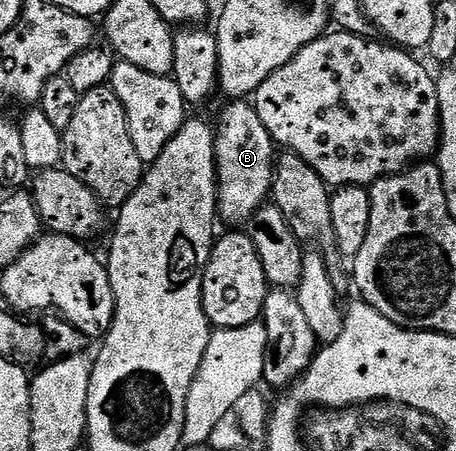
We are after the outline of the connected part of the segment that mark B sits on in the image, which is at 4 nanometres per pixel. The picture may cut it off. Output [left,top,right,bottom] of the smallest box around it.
[214,102,276,226]

